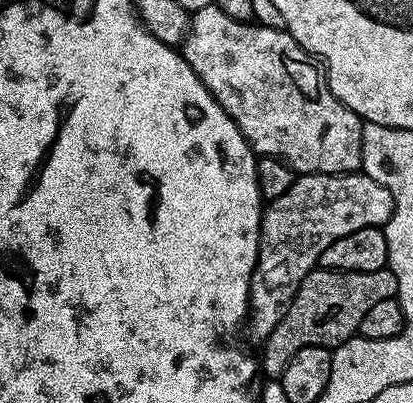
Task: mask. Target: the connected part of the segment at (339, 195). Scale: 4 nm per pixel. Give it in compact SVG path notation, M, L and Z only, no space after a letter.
M304 173L295 176L292 187L280 195L280 199L269 202L262 211L260 227L260 247L258 262L250 280L250 307L248 310L248 329L255 343L261 343L272 335L276 323L284 319L288 307L294 302L300 283L313 269L319 268L320 255L331 243L336 243L344 235L352 235L352 231L360 231L364 227L385 226L394 213L392 195L376 179L367 177L365 173Z

